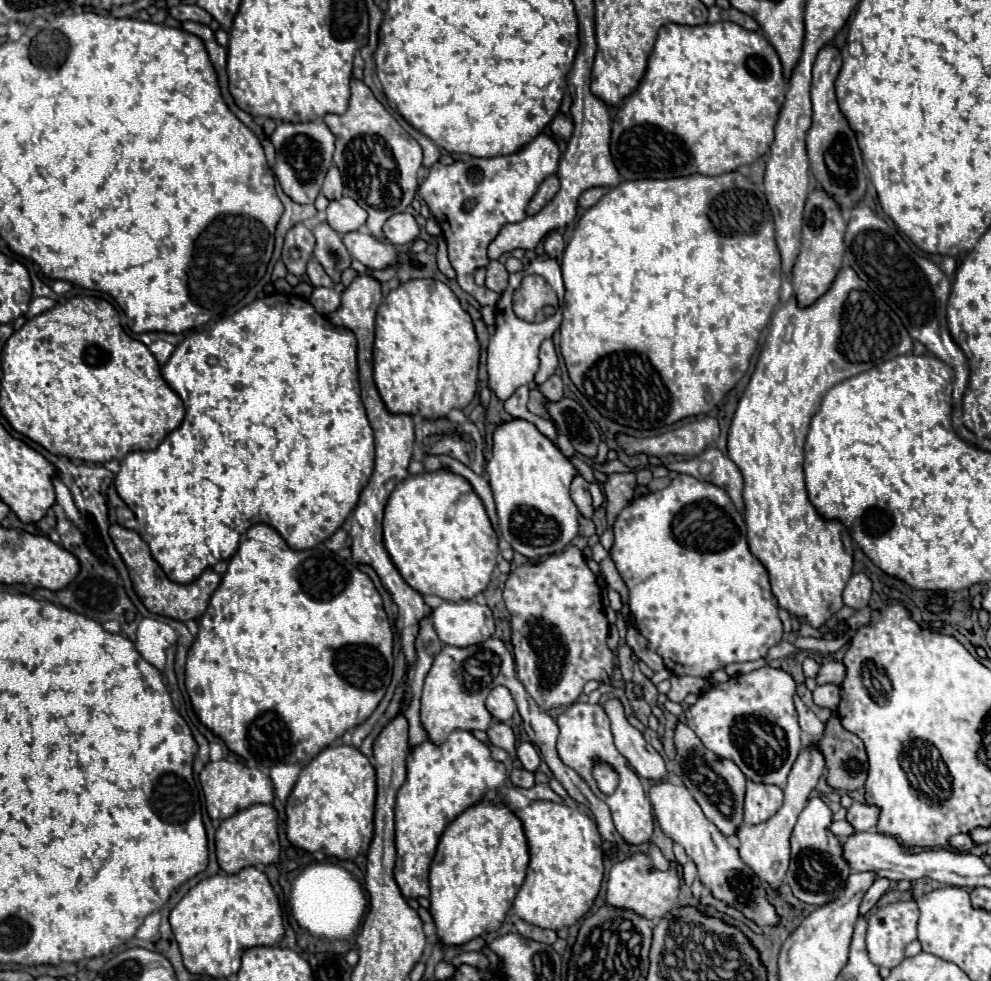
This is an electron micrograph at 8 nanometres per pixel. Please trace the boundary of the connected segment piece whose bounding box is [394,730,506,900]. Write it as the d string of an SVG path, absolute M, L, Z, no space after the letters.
M454 730L448 740L442 746L434 746L432 742L422 742L418 744L410 756L408 756L408 776L406 782L400 786L398 796L396 796L396 866L394 866L394 878L396 884L402 892L404 898L428 898L430 896L430 882L428 882L428 872L430 872L430 862L434 858L438 840L444 832L444 828L468 806L480 802L486 798L488 792L494 792L504 786L506 780L506 766L502 762L494 762L490 758L490 750L476 740L470 732L464 730Z

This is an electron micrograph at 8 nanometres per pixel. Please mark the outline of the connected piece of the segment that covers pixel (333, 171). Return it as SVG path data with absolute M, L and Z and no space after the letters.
M332 166L326 174L326 180L324 180L324 188L322 188L322 194L328 198L328 200L338 200L342 196L342 178L340 178L340 172L336 166Z

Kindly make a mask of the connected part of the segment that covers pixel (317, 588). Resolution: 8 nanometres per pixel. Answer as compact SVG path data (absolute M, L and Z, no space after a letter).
M254 524L244 532L244 536L240 536L238 552L230 560L220 586L212 594L212 600L200 618L198 636L186 660L186 692L190 696L198 720L208 730L212 730L212 734L222 738L230 752L242 756L244 760L252 760L264 768L272 768L278 764L306 766L320 754L320 750L330 746L330 742L334 742L336 738L342 738L344 732L362 724L376 710L392 678L392 662L394 662L392 642L394 642L394 632L382 608L382 598L374 588L372 580L352 560L340 558L338 554L326 550L322 544L302 552L292 550L272 526Z

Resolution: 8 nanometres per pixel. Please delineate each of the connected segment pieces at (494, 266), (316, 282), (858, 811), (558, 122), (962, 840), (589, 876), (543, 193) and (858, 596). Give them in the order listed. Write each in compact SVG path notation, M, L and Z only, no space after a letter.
M494 260L486 266L486 286L498 294L502 294L508 286L508 272L502 262Z
M316 258L308 260L308 278L312 282L312 286L324 286L324 288L332 288L332 280L328 278L328 274L324 272L324 268L320 268L320 262Z
M854 802L848 808L846 820L854 826L854 830L866 830L866 832L874 830L876 828L876 820L878 820L878 808Z
M558 114L558 116L550 122L552 134L558 136L558 138L562 138L562 140L568 140L568 138L572 136L572 128L574 128L574 124L572 124L572 118L570 118L568 114Z
M958 834L958 836L952 836L952 840L948 840L948 844L950 844L954 850L958 850L958 852L970 852L970 848L974 846L968 834Z
M546 800L516 810L516 816L524 824L530 848L528 872L514 898L516 916L550 930L574 926L592 908L604 878L602 836L596 822L578 810Z
M548 176L548 178L540 184L536 196L530 200L530 204L528 204L528 208L526 208L526 214L532 216L532 214L540 212L540 210L542 210L542 208L552 200L552 198L554 198L554 194L556 194L558 190L560 190L558 176Z
M854 574L848 580L846 588L844 588L842 600L844 600L846 606L850 606L854 610L860 610L860 608L864 608L868 604L870 594L872 594L872 582L870 582L870 578L866 574Z

